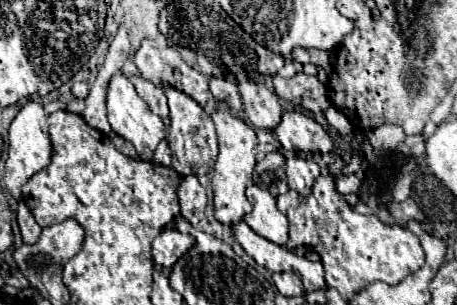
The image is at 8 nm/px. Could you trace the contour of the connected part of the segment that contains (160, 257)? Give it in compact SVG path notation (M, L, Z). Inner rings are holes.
M165 229L155 237L151 255L155 265L173 267L175 261L183 257L193 245L195 245L195 239L191 235L183 235L177 229Z

